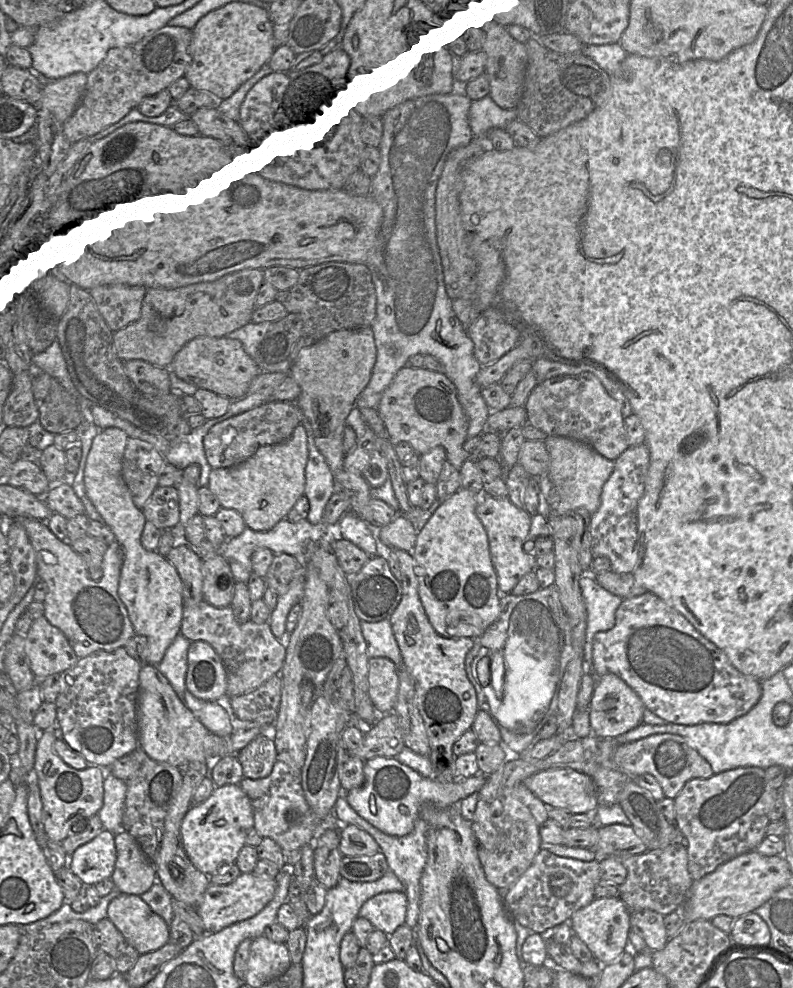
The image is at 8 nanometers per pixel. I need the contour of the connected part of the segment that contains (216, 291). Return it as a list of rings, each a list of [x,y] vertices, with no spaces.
[[[247,267],[234,270],[223,277],[177,288],[164,288],[156,285],[146,288],[137,321],[111,331],[113,348],[121,360],[143,359],[157,367],[170,368],[181,348],[192,339],[200,336],[226,337],[230,332],[251,322],[256,309],[255,298],[261,283],[265,281],[261,267]]]

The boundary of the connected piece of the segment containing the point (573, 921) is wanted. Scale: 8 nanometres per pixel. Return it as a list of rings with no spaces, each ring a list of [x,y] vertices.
[[[620,897],[595,898],[590,904],[573,913],[569,920],[573,934],[587,945],[599,963],[611,963],[628,950],[630,909]]]

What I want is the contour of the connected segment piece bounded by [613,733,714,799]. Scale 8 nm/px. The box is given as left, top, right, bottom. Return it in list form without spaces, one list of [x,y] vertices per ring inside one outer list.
[[[652,734],[637,741],[620,744],[614,752],[617,769],[630,777],[651,774],[660,784],[665,797],[675,798],[684,785],[695,778],[709,778],[714,772],[711,765],[685,739],[676,734]]]

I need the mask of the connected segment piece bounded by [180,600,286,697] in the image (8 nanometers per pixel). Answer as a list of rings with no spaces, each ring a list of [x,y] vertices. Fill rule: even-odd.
[[[204,600],[195,606],[183,606],[180,634],[191,642],[208,643],[219,655],[227,672],[229,697],[249,694],[272,676],[279,675],[286,656],[285,640],[274,636],[269,622],[257,624],[249,620],[241,624],[230,606],[214,607]]]

